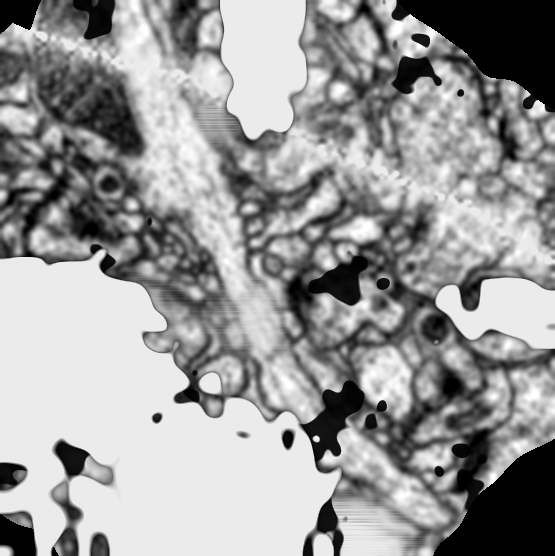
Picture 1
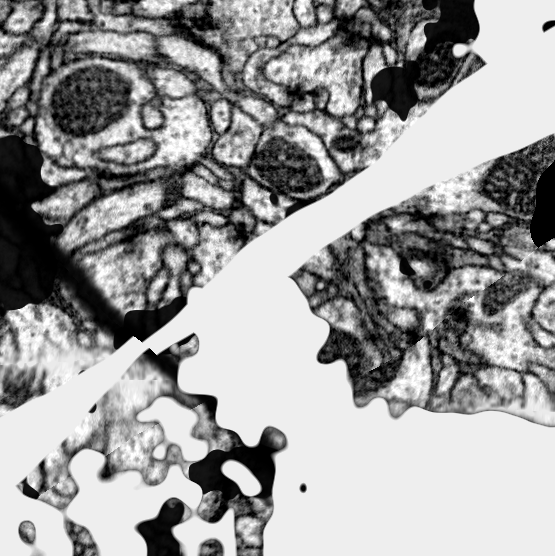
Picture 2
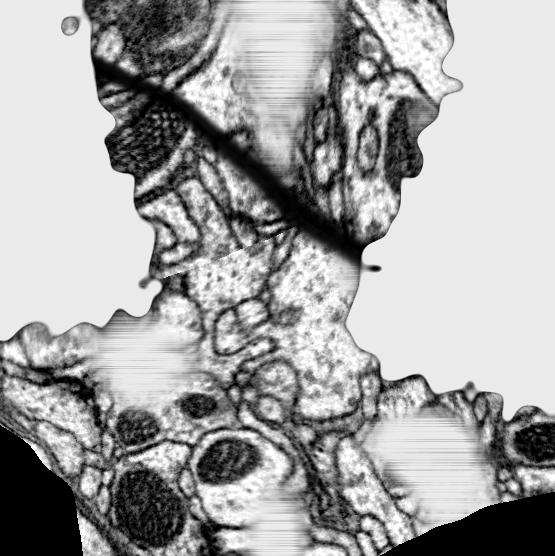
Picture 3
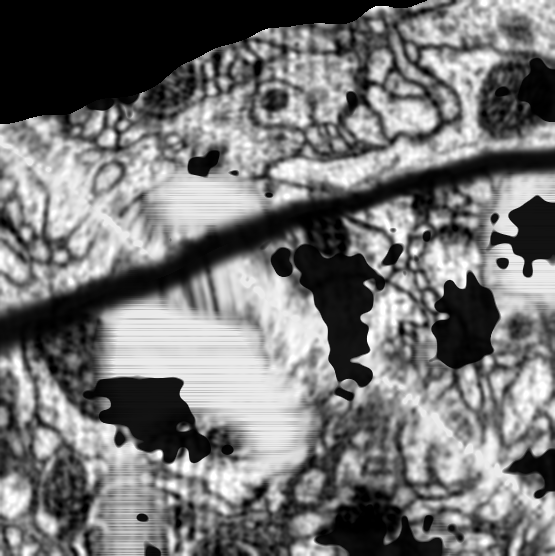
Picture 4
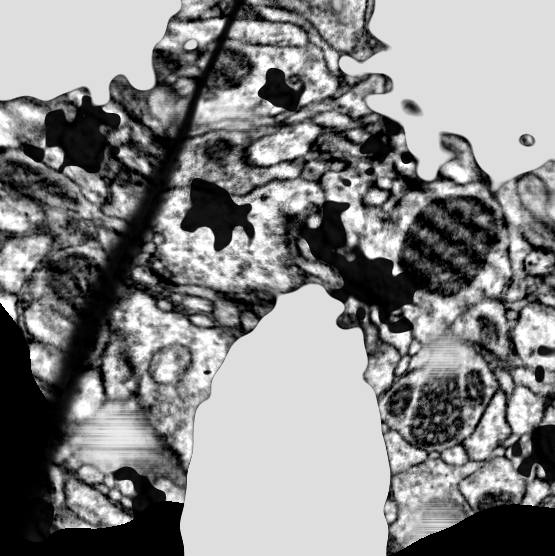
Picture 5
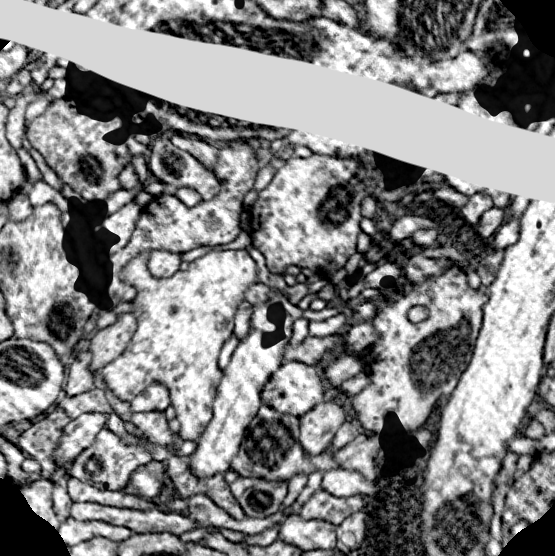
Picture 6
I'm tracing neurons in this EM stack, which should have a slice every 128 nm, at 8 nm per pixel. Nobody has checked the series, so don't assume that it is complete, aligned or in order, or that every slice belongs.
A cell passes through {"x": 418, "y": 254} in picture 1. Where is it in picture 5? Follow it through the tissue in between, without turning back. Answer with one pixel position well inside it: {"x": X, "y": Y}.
{"x": 438, "y": 406}

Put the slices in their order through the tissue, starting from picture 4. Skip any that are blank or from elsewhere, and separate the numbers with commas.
4, 5, 2, 3, 6, 1

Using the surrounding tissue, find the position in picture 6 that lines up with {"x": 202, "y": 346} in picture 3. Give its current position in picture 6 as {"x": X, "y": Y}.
{"x": 116, "y": 255}

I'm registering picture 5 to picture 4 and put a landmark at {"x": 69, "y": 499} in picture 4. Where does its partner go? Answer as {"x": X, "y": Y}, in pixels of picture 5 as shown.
{"x": 488, "y": 352}

